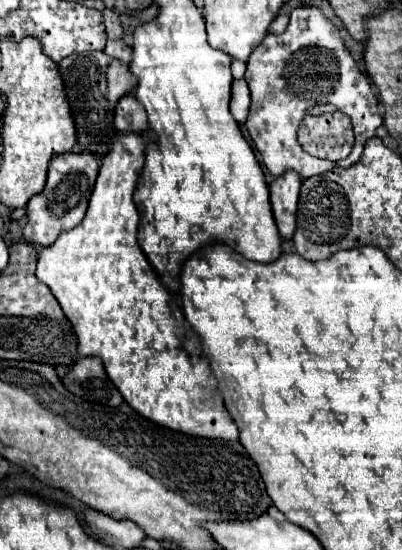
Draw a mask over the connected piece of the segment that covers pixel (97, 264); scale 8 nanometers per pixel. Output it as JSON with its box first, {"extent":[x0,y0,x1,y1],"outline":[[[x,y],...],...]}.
{"extent":[36,132,238,442],"outline":[[[150,132],[116,136],[108,156],[100,166],[84,220],[76,228],[60,234],[54,246],[44,248],[38,254],[36,278],[50,288],[68,322],[72,324],[78,340],[78,356],[102,358],[108,378],[140,416],[182,434],[232,442],[238,440],[238,428],[232,422],[228,410],[222,406],[222,398],[216,394],[216,382],[210,374],[208,362],[202,360],[204,356],[200,352],[200,342],[196,342],[182,310],[178,310],[178,300],[162,284],[160,276],[148,258],[144,258],[138,244],[140,214],[132,200],[132,192],[144,166],[144,148],[148,136]]]}

